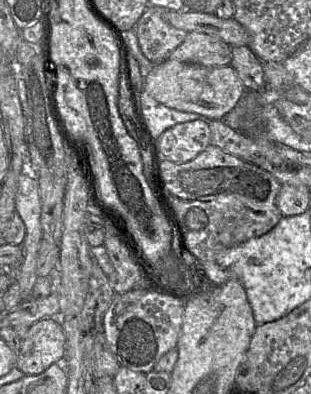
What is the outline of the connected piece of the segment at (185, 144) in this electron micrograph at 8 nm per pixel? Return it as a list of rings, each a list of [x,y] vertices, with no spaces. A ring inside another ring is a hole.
[[[186,121],[165,130],[156,139],[161,157],[174,163],[194,159],[210,145],[209,121]]]

